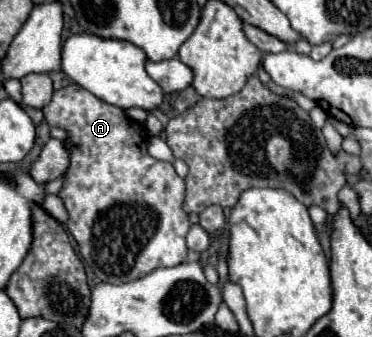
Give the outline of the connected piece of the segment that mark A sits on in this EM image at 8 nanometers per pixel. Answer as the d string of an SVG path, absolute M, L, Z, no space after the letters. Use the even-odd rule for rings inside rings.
M78 83L58 89L42 111L50 127L60 127L68 135L64 147L70 155L70 165L58 197L64 201L70 215L66 227L76 239L82 259L92 267L96 277L104 283L126 283L158 267L180 265L188 255L186 233L190 227L190 219L182 211L184 179L176 175L172 163L158 161L146 151L146 129L138 121L132 121L124 109L100 101Z

